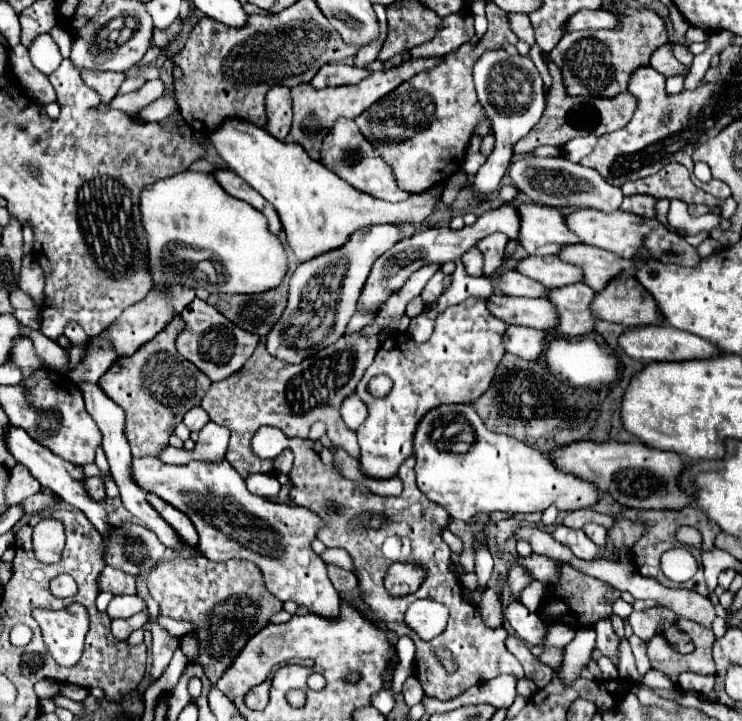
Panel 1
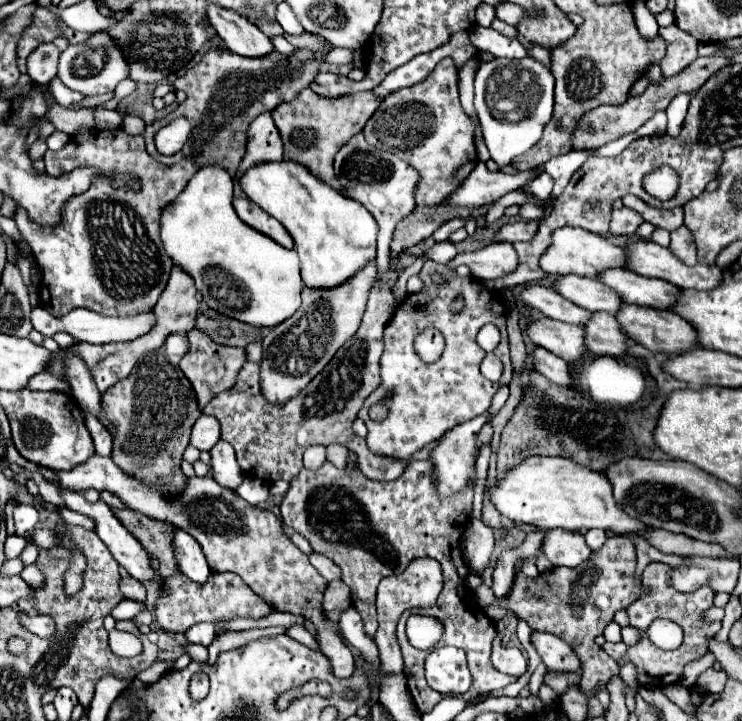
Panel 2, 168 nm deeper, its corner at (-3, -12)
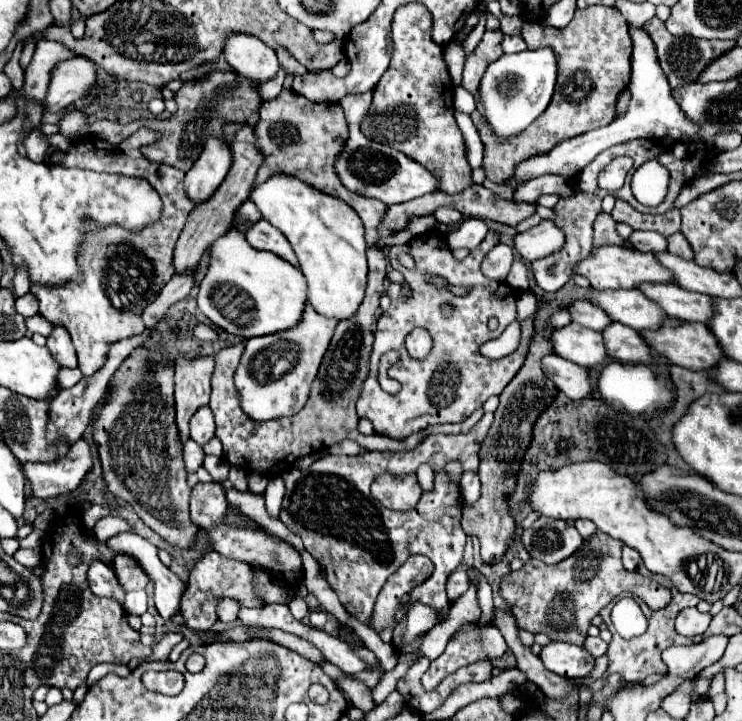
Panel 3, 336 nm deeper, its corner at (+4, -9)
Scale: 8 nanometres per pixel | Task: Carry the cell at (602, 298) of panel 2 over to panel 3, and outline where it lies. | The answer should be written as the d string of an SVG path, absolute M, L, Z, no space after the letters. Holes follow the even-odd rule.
M588 289L588 301L600 305L614 321L620 321L636 331L658 329L666 313L638 289Z

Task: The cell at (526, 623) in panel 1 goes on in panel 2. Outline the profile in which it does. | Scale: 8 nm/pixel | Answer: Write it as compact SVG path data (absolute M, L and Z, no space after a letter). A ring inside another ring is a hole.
M533 632L531 640L533 640L533 646L537 648L539 656L543 658L547 670L579 672L579 668L581 668L579 656L565 640L559 640L557 636L551 636L545 632Z

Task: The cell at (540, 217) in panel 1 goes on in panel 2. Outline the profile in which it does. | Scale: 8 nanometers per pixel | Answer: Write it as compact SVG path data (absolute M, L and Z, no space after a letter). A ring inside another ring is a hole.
M559 228L559 230L555 230L553 244L541 256L539 264L547 274L553 274L553 276L577 274L577 276L585 276L585 278L599 278L601 272L605 272L609 268L627 268L627 256L621 246L611 244L603 236L591 234L583 228Z

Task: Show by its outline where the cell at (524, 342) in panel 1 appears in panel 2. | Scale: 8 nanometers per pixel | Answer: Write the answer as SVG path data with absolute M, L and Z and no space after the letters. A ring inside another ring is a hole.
M535 348L533 352L533 366L537 372L541 372L543 376L547 376L551 382L559 384L559 386L573 386L573 376L569 370L569 364L555 356L553 352L545 350L545 348Z

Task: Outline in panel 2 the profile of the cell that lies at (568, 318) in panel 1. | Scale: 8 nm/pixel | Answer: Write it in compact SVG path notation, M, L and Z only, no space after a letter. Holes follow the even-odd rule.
M593 312L591 324L585 326L585 332L585 344L591 354L613 358L627 354L627 334L615 316L607 312Z

